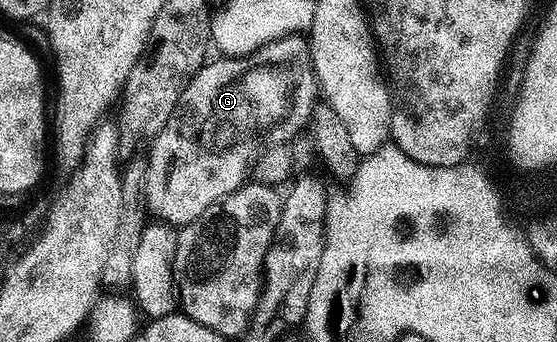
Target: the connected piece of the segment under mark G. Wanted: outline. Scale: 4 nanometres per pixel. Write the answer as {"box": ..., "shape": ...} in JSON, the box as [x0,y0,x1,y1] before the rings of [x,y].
{"box":[145,34,320,229],"shape":[[[301,34],[281,35],[263,47],[257,47],[250,55],[217,58],[203,63],[188,81],[180,101],[174,105],[168,125],[164,125],[151,142],[154,144],[150,147],[146,164],[145,197],[149,208],[175,229],[196,221],[204,209],[216,205],[244,186],[267,146],[266,134],[277,127],[280,134],[288,134],[294,115],[300,114],[305,107],[313,108],[320,99],[310,45]]]}

